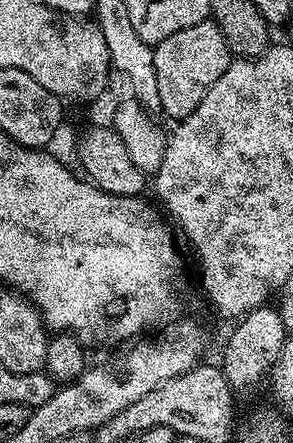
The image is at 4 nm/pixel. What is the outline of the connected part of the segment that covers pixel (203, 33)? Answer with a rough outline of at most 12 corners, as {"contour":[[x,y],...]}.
{"contour":[[212,20],[154,47],[161,113],[192,116],[232,55]]}

